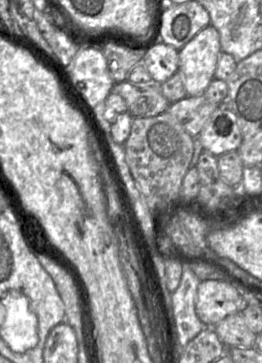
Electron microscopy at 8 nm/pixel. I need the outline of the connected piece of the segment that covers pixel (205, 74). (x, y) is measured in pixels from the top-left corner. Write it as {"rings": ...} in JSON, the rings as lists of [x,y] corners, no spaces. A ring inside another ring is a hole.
{"rings":[[[211,24],[179,50],[179,69],[188,96],[203,95],[215,78],[221,52],[220,35]]]}

